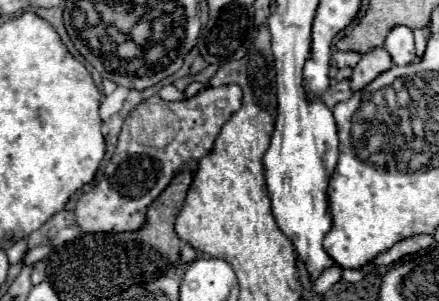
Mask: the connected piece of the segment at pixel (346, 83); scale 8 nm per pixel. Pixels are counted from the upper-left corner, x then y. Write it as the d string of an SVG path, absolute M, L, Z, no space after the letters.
M342 80L342 82L336 82L334 86L330 86L330 88L322 94L322 102L324 102L328 108L334 108L338 102L348 100L350 96L352 96L350 80Z

